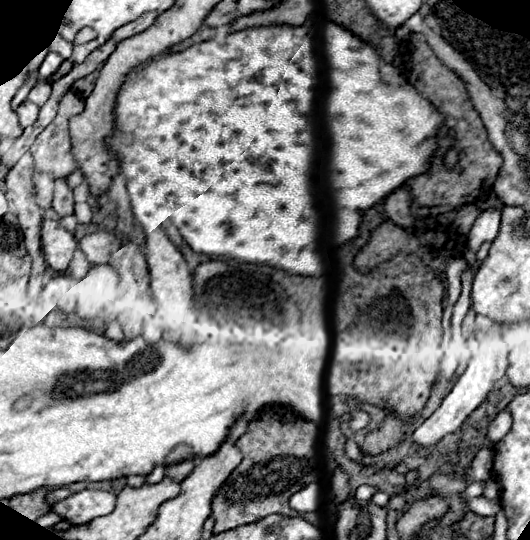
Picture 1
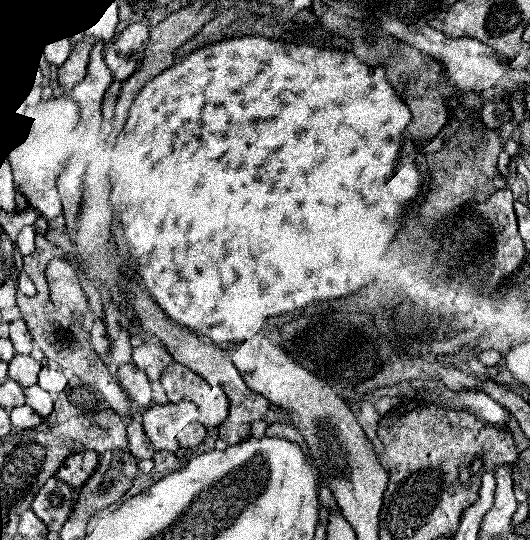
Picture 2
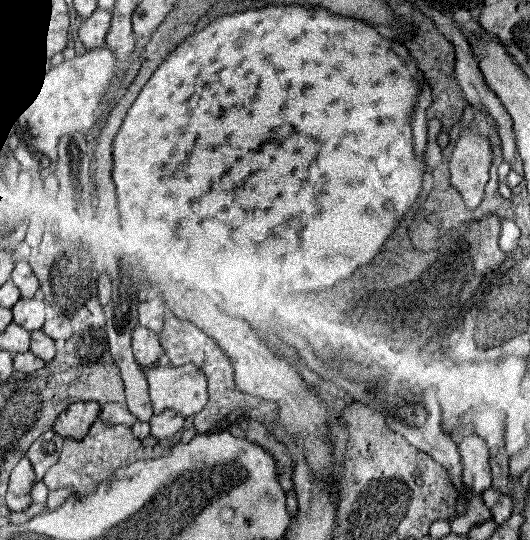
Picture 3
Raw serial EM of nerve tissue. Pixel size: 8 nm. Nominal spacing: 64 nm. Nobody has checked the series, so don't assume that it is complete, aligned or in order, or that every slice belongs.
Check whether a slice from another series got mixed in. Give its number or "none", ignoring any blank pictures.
none

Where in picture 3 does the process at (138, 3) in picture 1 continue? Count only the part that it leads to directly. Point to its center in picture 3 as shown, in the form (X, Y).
(66, 100)

